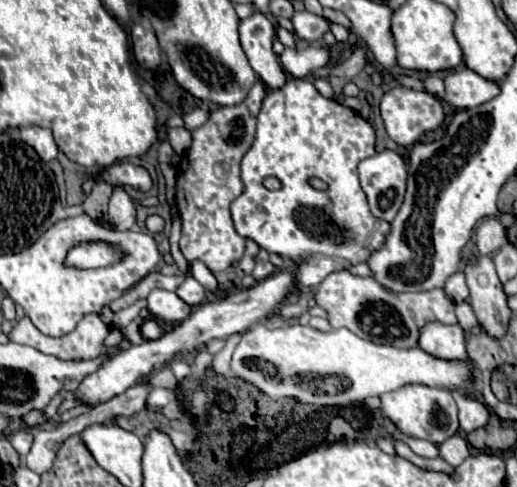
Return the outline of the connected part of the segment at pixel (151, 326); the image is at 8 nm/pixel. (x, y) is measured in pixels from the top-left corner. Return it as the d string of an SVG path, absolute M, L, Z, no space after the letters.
M149 319L149 321L145 321L145 323L141 325L141 335L143 335L145 339L157 339L157 337L163 335L163 329L157 325L157 321Z

